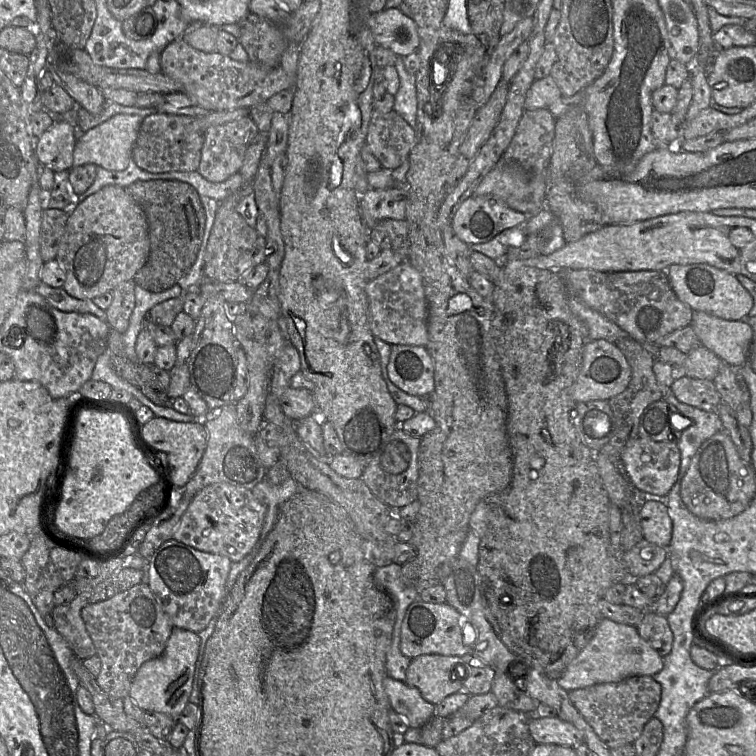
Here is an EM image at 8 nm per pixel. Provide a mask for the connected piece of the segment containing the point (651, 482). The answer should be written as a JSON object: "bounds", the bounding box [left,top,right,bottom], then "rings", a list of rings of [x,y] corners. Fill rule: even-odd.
{"bounds":[621,437,680,497],"rings":[[[636,437],[623,448],[621,467],[631,484],[645,496],[665,497],[675,484],[680,465],[680,452],[675,441],[656,442]]]}

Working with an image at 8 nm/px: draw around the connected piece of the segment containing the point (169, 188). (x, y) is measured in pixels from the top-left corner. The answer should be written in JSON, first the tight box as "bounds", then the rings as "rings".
{"bounds":[125,180,204,291],"rings":[[[176,180],[136,181],[125,190],[142,212],[148,240],[148,254],[131,281],[147,291],[163,291],[175,285],[196,260],[204,234],[204,227],[199,228],[199,195]]]}

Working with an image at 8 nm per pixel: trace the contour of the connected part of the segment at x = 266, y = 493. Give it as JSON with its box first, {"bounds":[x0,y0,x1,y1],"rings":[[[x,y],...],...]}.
{"bounds":[250,477,299,548],"rings":[[[289,477],[289,479],[278,485],[271,484],[264,479],[250,490],[253,496],[263,506],[266,506],[263,528],[255,548],[259,548],[261,542],[274,527],[281,505],[289,500],[299,489],[299,485],[292,477]]]}

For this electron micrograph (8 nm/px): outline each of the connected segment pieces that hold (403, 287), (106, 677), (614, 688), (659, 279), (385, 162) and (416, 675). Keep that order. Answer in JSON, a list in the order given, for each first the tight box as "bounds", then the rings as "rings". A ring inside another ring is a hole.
[{"bounds":[365,262,428,346],"rings":[[[409,262],[368,280],[365,292],[369,327],[374,337],[391,345],[426,346],[428,303],[421,275]]]},{"bounds":[81,583,173,700],"rings":[[[139,583],[111,598],[83,607],[81,618],[101,663],[96,683],[113,700],[127,697],[137,669],[162,654],[173,628],[146,583]]]},{"bounds":[568,676,661,749],"rings":[[[631,676],[619,682],[599,683],[568,691],[569,700],[610,749],[634,743],[661,701],[661,685],[652,676]]]},{"bounds":[560,271,693,344],"rings":[[[560,271],[571,295],[603,314],[640,344],[655,343],[673,331],[690,325],[693,310],[678,299],[670,286],[666,271]]]},{"bounds":[365,110,415,170],"rings":[[[393,110],[372,113],[365,146],[382,168],[394,170],[407,161],[415,141],[415,129]]]},{"bounds":[404,654,463,705],"rings":[[[426,654],[418,656],[411,660],[404,682],[409,686],[416,687],[426,701],[437,705],[447,696],[463,690],[463,680],[458,677],[459,669],[457,668],[460,660],[460,656],[451,655]]]}]

